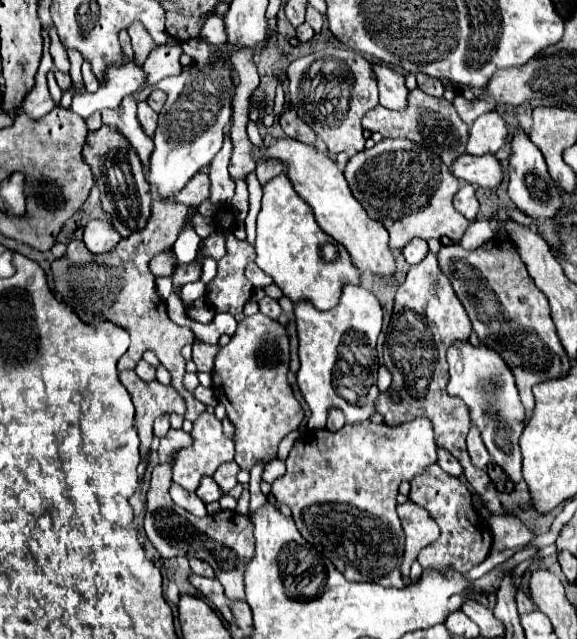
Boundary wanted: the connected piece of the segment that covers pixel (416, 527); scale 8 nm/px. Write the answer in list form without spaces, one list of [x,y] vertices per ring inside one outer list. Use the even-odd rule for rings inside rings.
[[[413,502],[399,504],[397,514],[405,530],[405,556],[403,556],[401,574],[403,578],[409,578],[409,568],[417,560],[421,548],[439,538],[439,526],[437,522],[433,522],[433,518],[429,518],[429,514],[421,506]]]

